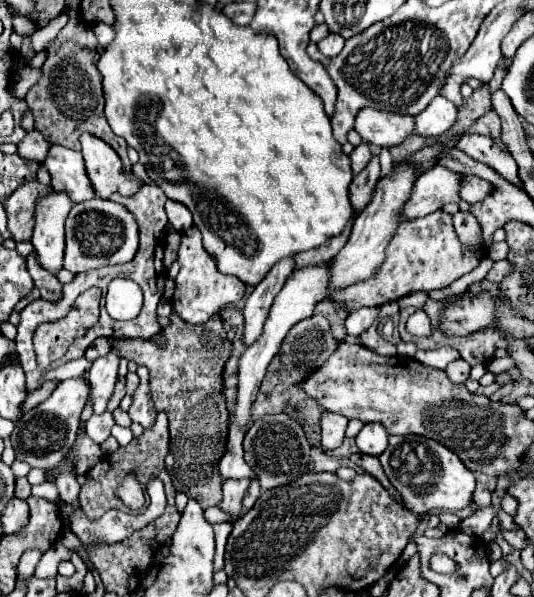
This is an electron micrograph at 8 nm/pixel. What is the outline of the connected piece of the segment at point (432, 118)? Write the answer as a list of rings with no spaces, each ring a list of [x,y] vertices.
[[[436,96],[426,110],[422,110],[416,118],[414,132],[422,138],[438,136],[448,132],[456,120],[458,120],[458,108],[456,104],[450,104],[450,100],[444,100],[444,96]]]

